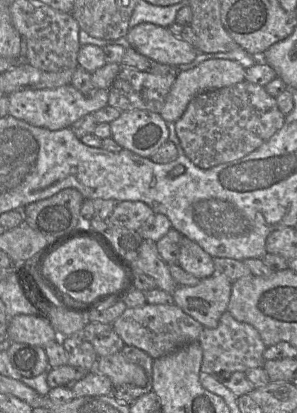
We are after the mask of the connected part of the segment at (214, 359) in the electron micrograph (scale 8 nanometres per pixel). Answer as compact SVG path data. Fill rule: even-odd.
M229 311L223 313L216 328L204 327L198 341L203 350L201 365L203 374L246 372L249 369L263 367L265 363L263 353L267 347L258 331L248 323L237 321Z

